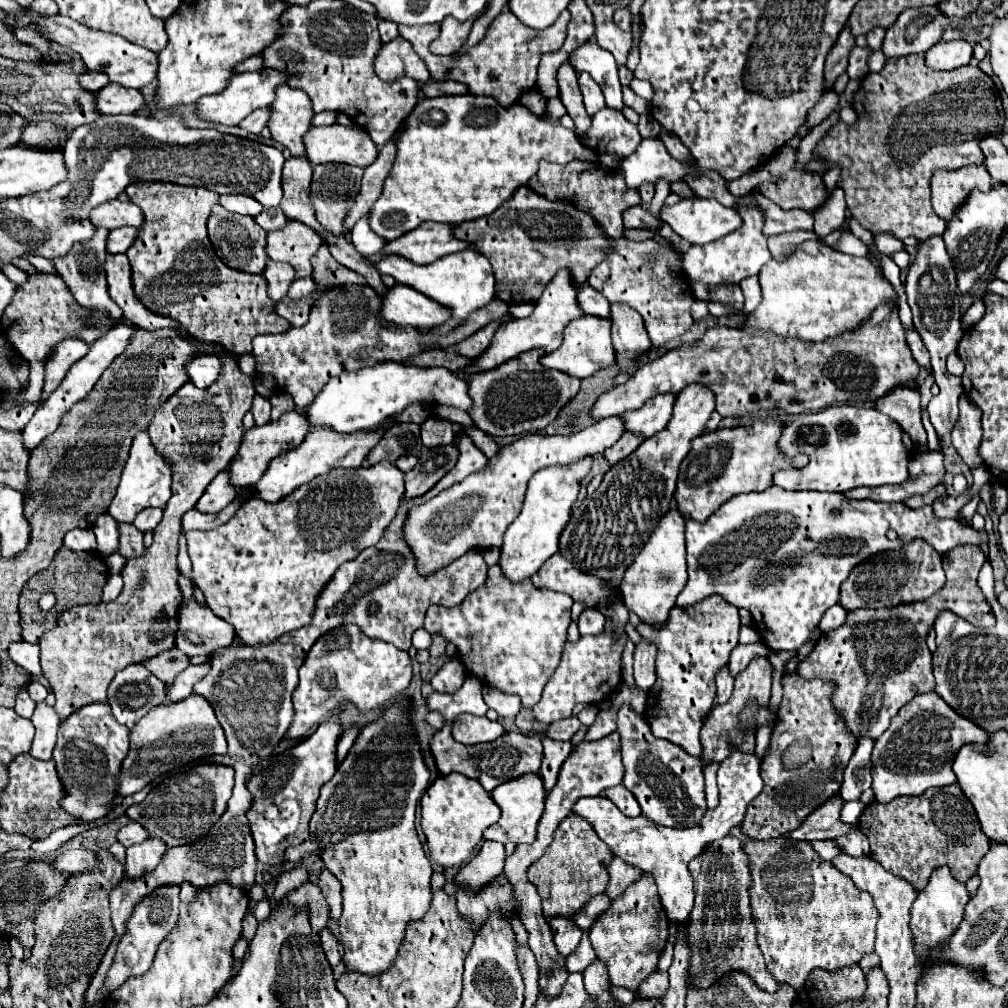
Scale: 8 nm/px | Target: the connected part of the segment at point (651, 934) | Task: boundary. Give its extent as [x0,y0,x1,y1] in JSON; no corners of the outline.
[589,875,669,991]

